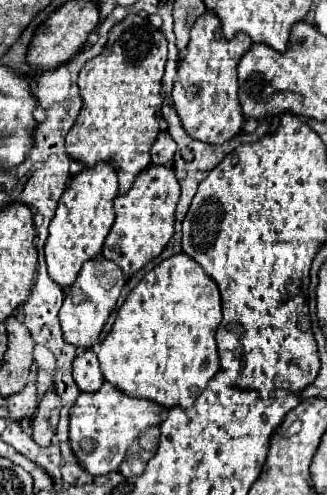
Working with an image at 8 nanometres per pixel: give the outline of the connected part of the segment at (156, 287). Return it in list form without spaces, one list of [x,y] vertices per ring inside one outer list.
[[[175,254],[169,260],[163,260],[153,272],[145,274],[145,278],[131,290],[125,304],[119,308],[117,320],[97,352],[103,380],[127,396],[147,398],[167,410],[175,406],[187,410],[207,388],[207,382],[215,376],[215,372],[219,372],[219,356],[215,344],[215,330],[219,322],[221,296],[217,284],[187,254]]]

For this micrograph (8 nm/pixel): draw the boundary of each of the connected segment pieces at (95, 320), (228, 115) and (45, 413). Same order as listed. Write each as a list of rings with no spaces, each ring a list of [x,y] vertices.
[[[103,256],[85,262],[75,284],[67,288],[67,300],[63,300],[63,306],[59,310],[63,340],[67,340],[77,348],[87,348],[87,350],[95,346],[95,342],[99,342],[99,334],[109,314],[113,312],[119,300],[123,286],[125,286],[125,274],[119,270],[119,266],[115,266],[115,262],[105,260]]]
[[[205,12],[191,28],[187,54],[179,62],[177,80],[173,84],[173,102],[183,130],[201,142],[223,144],[237,136],[243,126],[243,112],[237,98],[237,64],[251,46],[247,34],[237,34],[225,40],[219,30],[219,18]]]
[[[47,392],[41,402],[39,402],[39,410],[35,420],[31,422],[33,428],[33,440],[39,446],[49,446],[51,438],[57,430],[57,422],[59,422],[59,410],[61,410],[61,398],[57,392]]]

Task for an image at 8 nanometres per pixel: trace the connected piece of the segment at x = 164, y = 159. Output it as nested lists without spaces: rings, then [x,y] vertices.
[[[161,132],[151,148],[151,162],[167,166],[167,164],[171,164],[175,150],[177,150],[177,144],[173,142],[173,138],[167,132]]]

